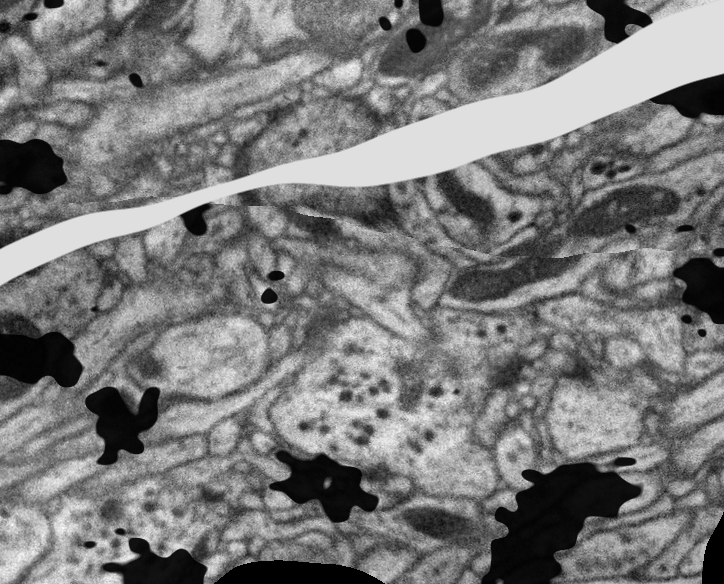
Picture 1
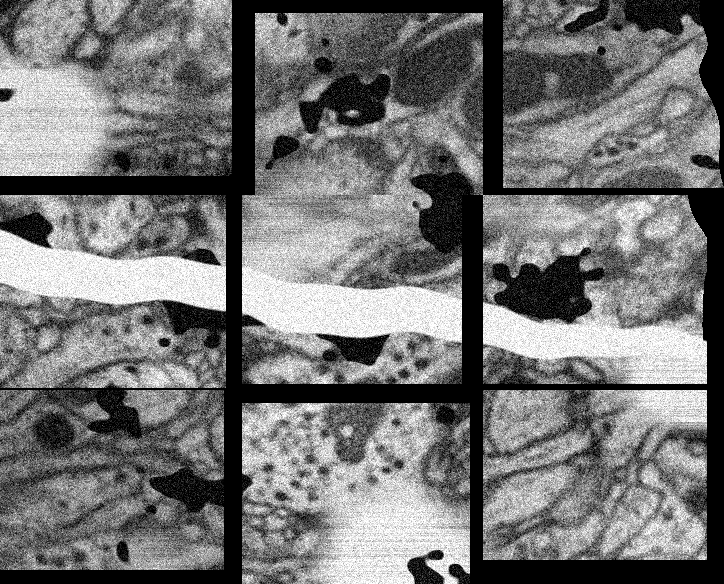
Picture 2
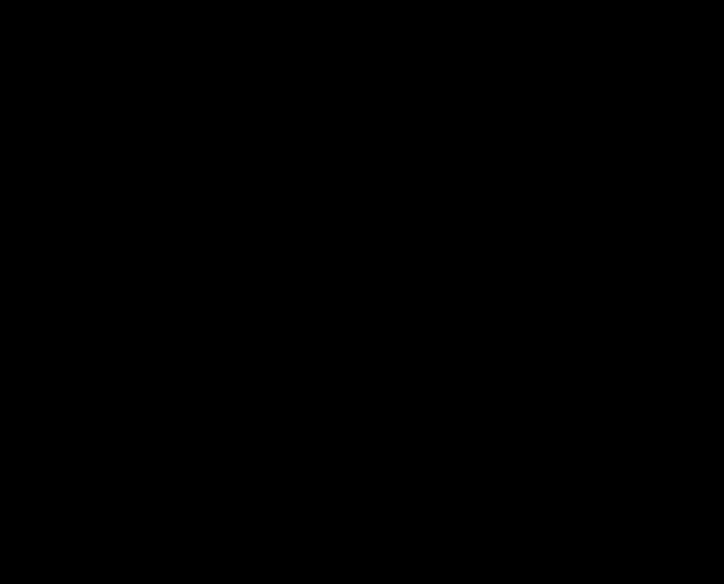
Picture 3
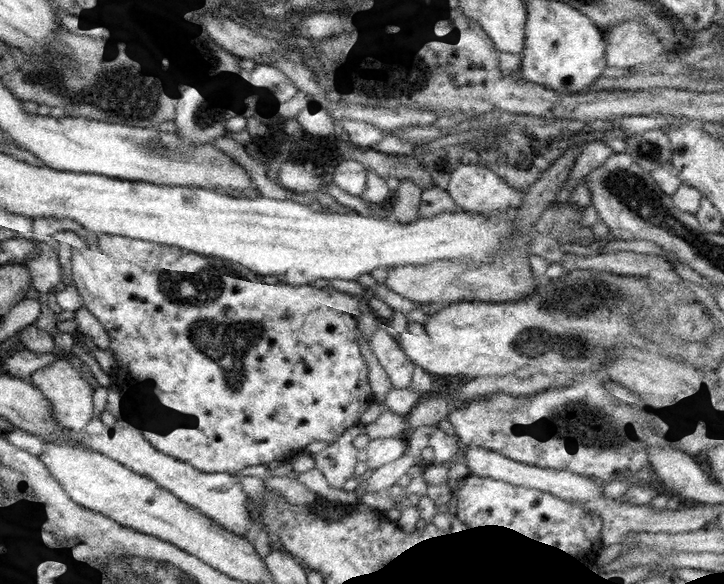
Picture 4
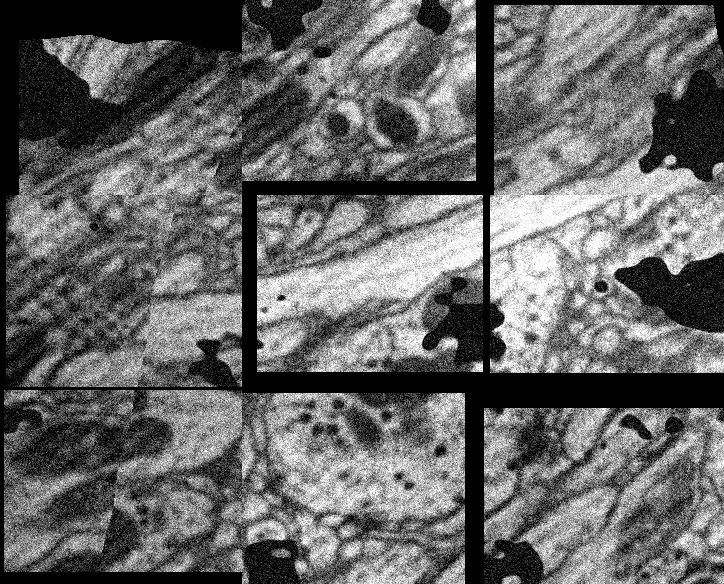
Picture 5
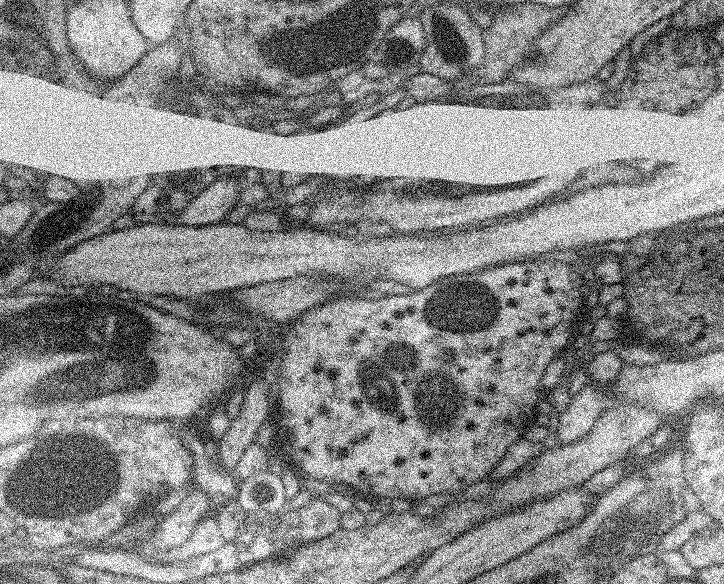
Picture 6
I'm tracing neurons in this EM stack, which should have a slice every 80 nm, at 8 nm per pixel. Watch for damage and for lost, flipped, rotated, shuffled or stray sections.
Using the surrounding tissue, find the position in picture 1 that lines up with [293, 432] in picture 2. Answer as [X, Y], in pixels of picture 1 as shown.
[350, 383]

